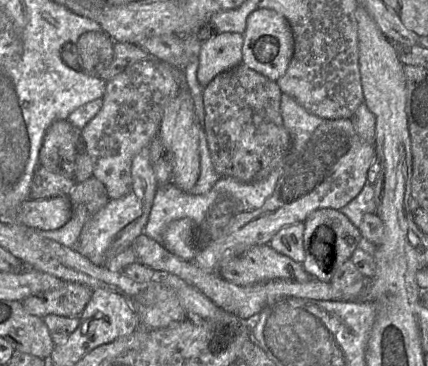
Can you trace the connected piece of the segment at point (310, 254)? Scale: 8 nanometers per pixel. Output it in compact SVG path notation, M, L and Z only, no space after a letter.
M331 208L315 210L304 220L303 225L303 246L305 251L303 269L312 278L331 283L336 270L343 263L349 261L358 249L362 235L345 215Z

